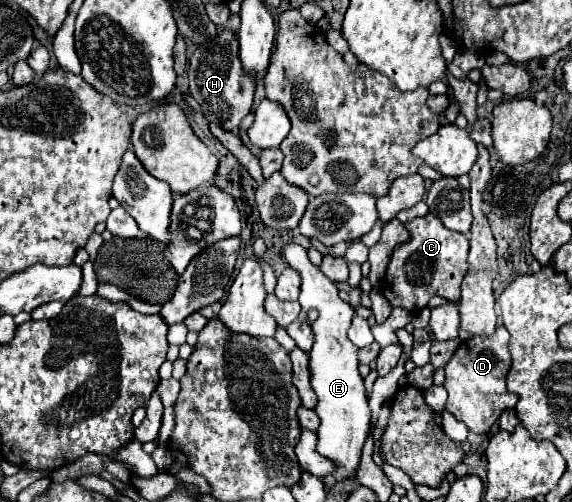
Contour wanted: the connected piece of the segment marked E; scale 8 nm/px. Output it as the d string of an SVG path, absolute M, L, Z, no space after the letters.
M290 242L282 256L286 264L296 270L302 278L300 286L300 306L302 310L316 310L318 318L312 322L314 332L314 348L310 352L310 384L318 396L316 414L320 418L318 428L318 452L330 458L336 466L344 464L348 474L354 476L354 470L360 462L362 444L370 432L370 408L368 396L364 390L364 380L358 372L358 348L348 340L346 332L354 318L354 308L338 296L338 288L326 274L322 274L320 266L312 264L306 248Z

